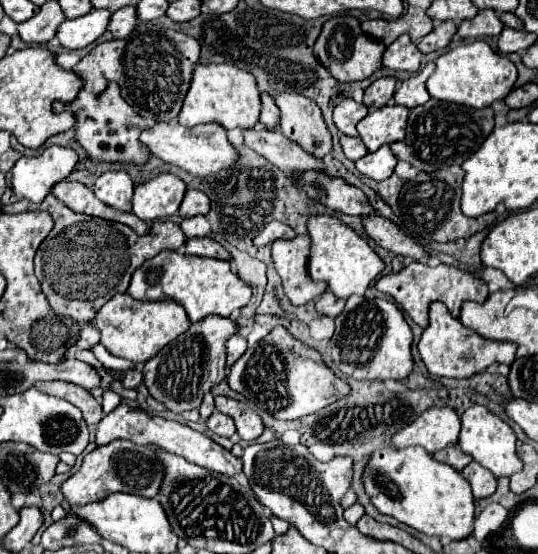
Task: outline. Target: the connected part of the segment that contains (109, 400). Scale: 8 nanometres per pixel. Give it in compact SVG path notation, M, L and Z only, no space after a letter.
M104 391L104 401L102 401L102 407L104 407L104 413L110 413L112 409L116 409L118 405L122 403L122 397L114 391Z

